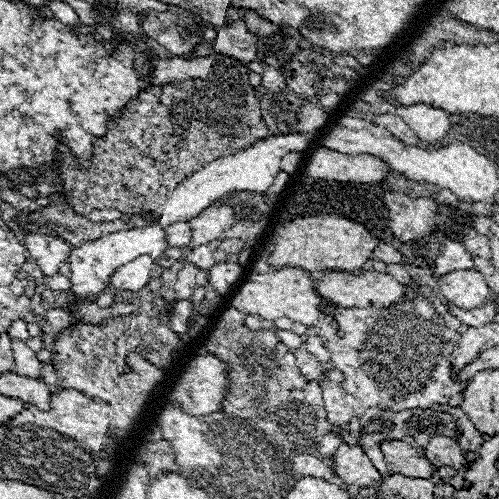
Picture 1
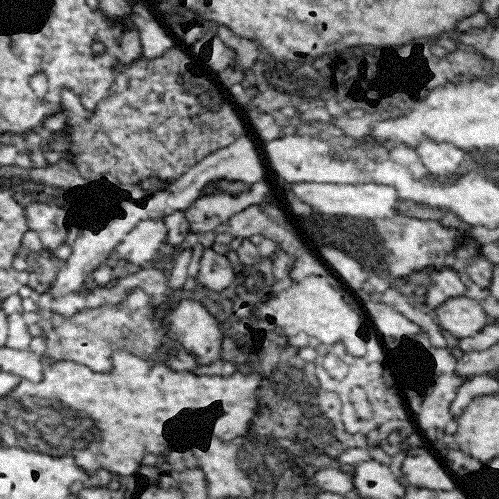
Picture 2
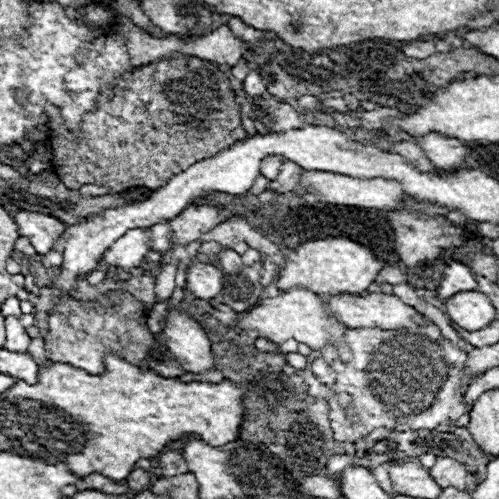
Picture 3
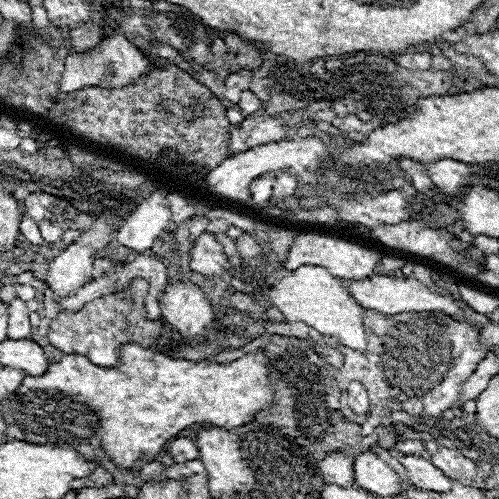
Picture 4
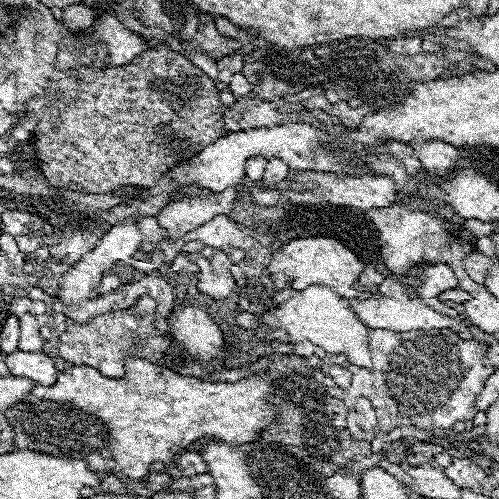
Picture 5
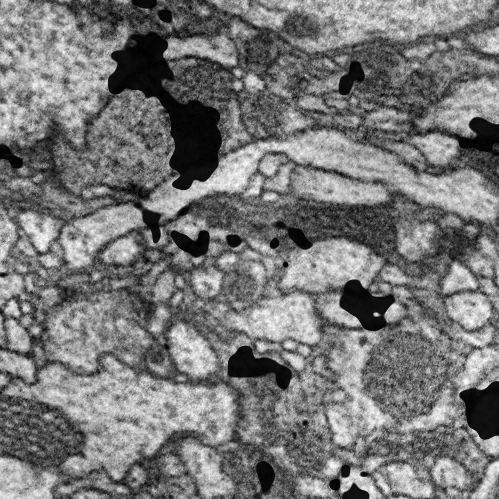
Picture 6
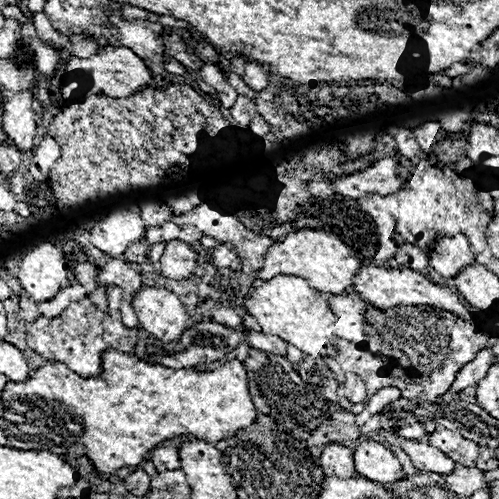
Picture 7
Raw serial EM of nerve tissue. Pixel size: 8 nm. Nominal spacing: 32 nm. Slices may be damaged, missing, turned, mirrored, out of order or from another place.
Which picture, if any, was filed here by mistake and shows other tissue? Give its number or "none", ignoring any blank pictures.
none

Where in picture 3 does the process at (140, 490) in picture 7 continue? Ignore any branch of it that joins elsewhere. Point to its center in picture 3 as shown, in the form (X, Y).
(138, 480)

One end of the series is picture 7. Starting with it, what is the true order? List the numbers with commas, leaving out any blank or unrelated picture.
7, 4, 5, 2, 3, 1, 6

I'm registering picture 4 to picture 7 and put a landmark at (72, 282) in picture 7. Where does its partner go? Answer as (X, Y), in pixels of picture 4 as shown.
(97, 279)

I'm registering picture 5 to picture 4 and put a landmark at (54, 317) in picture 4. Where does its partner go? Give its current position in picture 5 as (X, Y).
(64, 330)

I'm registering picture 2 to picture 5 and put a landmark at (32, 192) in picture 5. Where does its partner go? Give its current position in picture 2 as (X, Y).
(62, 183)

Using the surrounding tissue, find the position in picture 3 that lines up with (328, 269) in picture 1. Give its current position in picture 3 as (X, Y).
(334, 291)

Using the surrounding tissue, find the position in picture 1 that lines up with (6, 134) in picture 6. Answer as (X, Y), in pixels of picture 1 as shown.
(12, 156)

